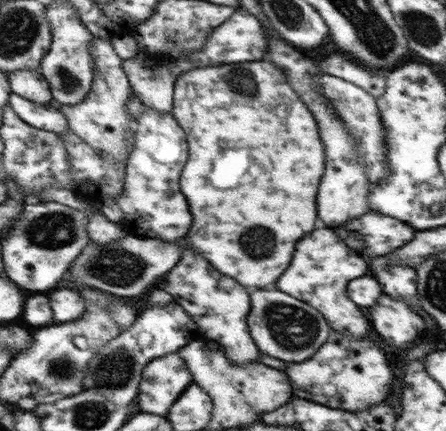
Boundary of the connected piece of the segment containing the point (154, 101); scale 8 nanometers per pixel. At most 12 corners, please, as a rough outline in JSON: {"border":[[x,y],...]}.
{"border":[[140,52],[123,61],[132,90],[145,106],[171,111],[173,83],[191,61],[153,65]]}

